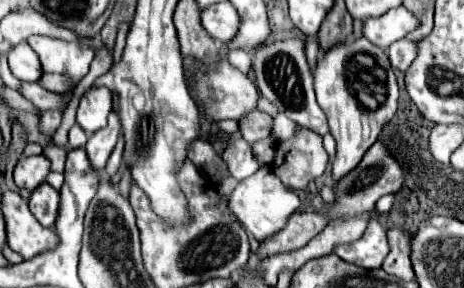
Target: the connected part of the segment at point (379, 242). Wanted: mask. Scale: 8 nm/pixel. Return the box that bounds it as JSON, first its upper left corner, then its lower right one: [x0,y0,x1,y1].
[333,216,389,270]

